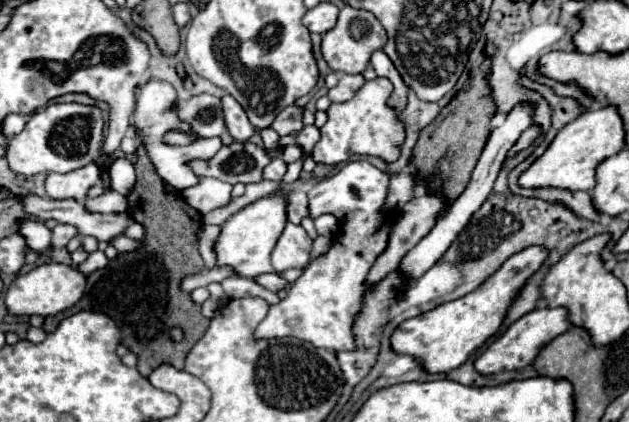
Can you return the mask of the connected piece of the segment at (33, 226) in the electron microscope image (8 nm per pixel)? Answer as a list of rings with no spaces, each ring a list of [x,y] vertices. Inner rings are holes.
[[[25,217],[17,221],[17,233],[25,237],[25,245],[37,255],[49,255],[51,251],[51,229],[45,227],[43,221]]]

